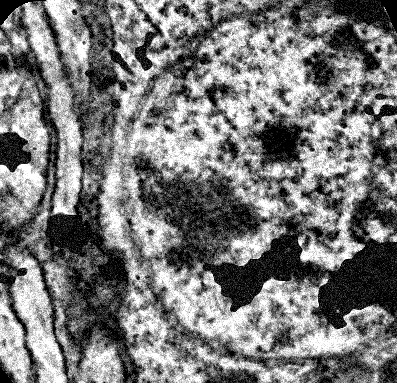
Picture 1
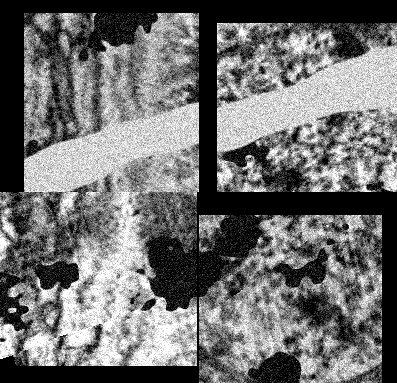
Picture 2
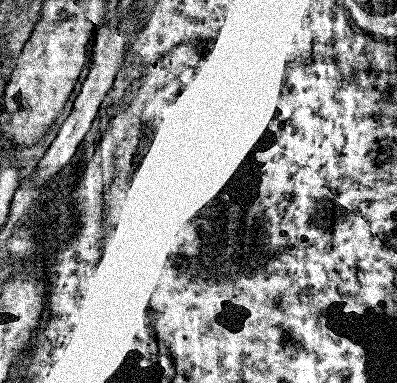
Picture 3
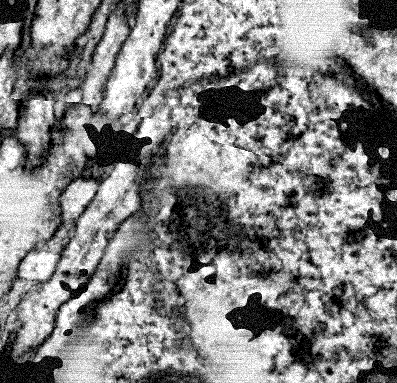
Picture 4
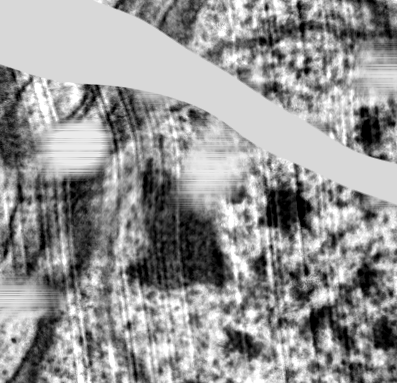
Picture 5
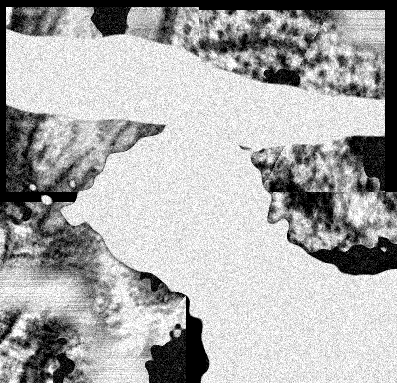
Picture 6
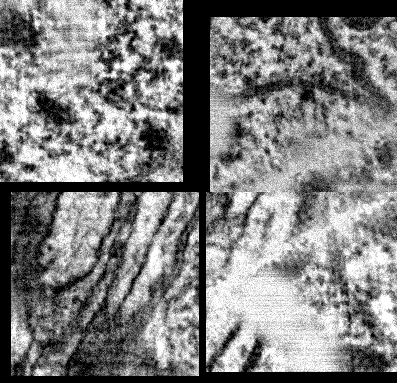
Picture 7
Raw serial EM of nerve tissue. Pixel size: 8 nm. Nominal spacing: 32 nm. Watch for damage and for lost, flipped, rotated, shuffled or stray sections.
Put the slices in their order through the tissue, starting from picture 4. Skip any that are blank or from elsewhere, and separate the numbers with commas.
4, 2, 7, 6, 5, 1, 3

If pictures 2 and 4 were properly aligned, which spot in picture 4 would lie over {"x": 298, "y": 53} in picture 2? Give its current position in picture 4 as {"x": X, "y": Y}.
{"x": 330, "y": 99}

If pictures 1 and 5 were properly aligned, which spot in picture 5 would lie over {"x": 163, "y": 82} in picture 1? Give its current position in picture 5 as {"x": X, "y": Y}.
{"x": 231, "y": 52}

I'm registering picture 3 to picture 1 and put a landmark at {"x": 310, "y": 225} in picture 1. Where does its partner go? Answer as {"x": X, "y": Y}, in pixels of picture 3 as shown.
{"x": 316, "y": 302}

